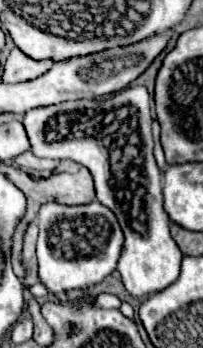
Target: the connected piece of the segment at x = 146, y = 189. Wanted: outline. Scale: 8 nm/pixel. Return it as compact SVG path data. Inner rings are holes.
M144 86L124 88L112 98L106 100L74 100L74 102L60 102L54 106L34 108L26 112L24 116L24 128L28 132L32 152L40 158L52 158L52 160L72 160L82 166L86 166L94 178L96 186L96 200L102 202L106 208L110 208L116 218L120 220L120 226L124 228L124 252L118 262L118 272L122 276L122 282L126 290L136 296L152 296L166 286L170 286L180 276L180 262L182 252L174 238L170 236L170 218L164 210L164 198L162 198L162 178L160 170L154 162L154 140L152 140L152 116L150 116L150 96Z

